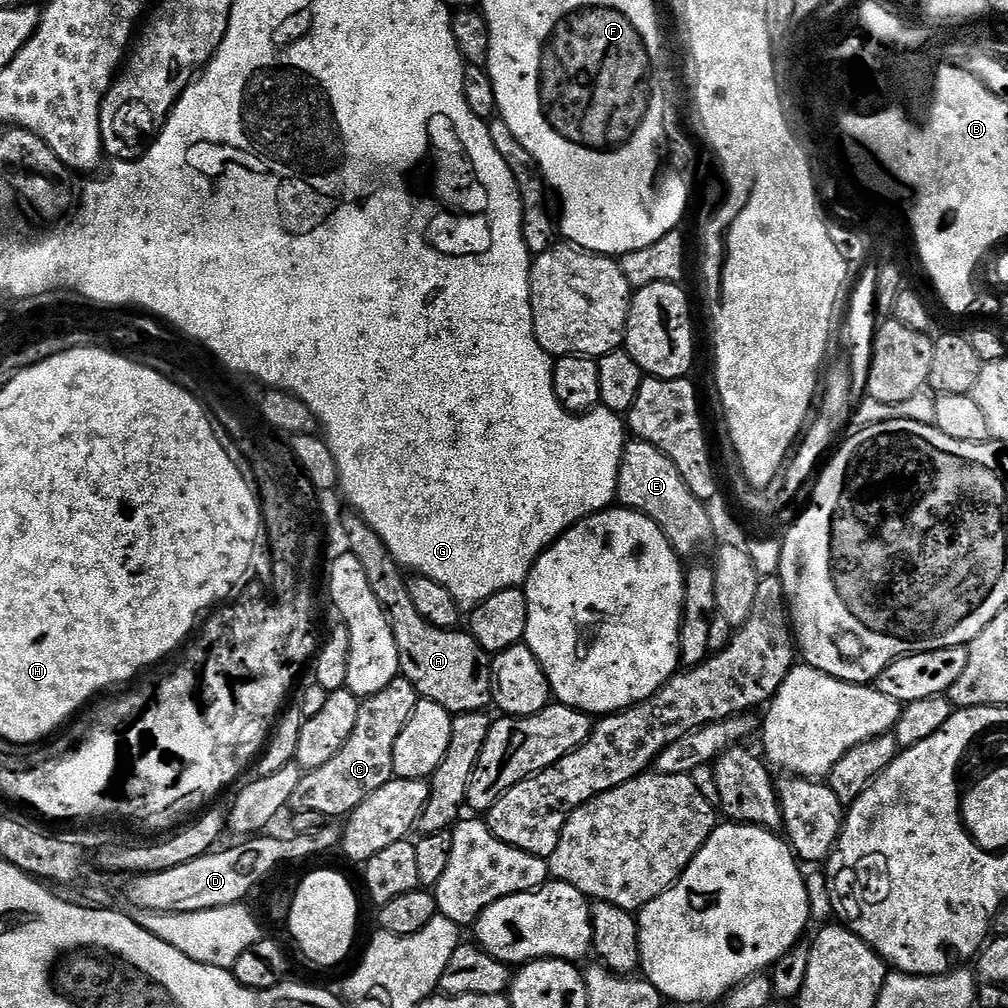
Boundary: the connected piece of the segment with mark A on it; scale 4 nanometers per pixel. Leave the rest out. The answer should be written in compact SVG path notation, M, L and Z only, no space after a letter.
M348 514L344 520L344 536L348 539L347 551L354 553L358 562L362 562L362 570L366 570L366 579L370 581L370 590L374 590L378 602L388 614L394 642L398 646L400 655L400 675L405 676L412 683L414 690L422 700L438 702L438 706L442 706L447 712L455 714L485 711L492 704L492 656L490 653L482 650L482 646L478 646L476 639L467 631L439 628L426 622L426 618L422 618L422 614L418 614L418 610L410 598L408 580L400 563L392 557L386 542L382 542L382 538L378 538L376 531L365 520L361 520L355 514Z

